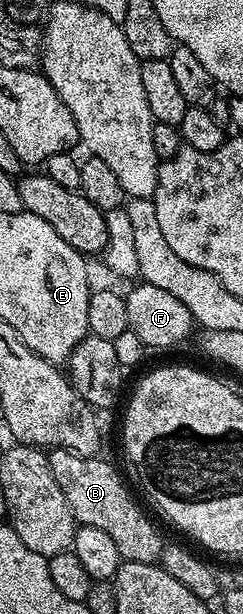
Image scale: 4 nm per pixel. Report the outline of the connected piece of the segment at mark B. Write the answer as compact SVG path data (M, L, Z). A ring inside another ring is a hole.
M67 449L49 450L48 456L52 475L60 491L64 491L64 499L68 499L68 507L78 525L106 532L115 541L116 551L120 551L123 561L152 565L161 558L164 540L157 527L146 518L145 511L134 502L125 479L112 462L101 461L98 455L81 457Z

